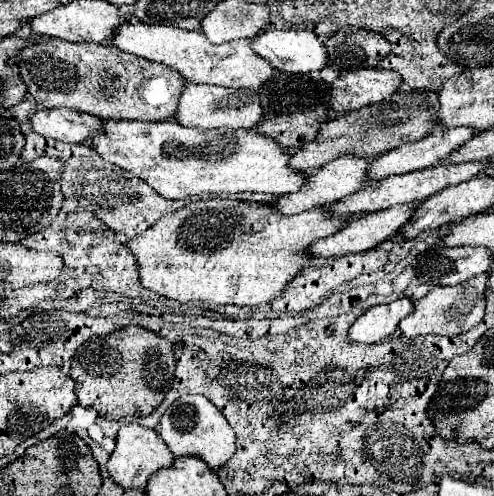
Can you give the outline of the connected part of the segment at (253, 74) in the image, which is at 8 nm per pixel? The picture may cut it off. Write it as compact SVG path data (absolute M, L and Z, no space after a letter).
M130 22L120 28L116 38L110 42L112 46L142 56L150 62L160 62L166 66L176 68L188 82L194 84L216 84L216 86L228 86L228 88L262 88L272 76L278 72L266 58L258 56L252 50L252 40L232 40L228 44L212 44L208 38L204 38L202 30L180 30L174 26L152 26L144 22Z

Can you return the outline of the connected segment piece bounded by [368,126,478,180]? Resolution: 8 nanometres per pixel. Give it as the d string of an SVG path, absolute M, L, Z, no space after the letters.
M456 126L456 128L448 128L448 130L436 130L428 136L424 136L422 140L416 140L416 142L410 142L410 144L404 144L404 146L398 146L382 156L378 156L370 170L368 170L368 176L372 180L378 180L378 178L388 178L392 174L406 174L406 172L414 172L414 170L424 170L424 168L430 168L430 166L436 166L438 162L446 160L454 150L458 150L460 146L464 146L470 138L474 138L478 134L478 130L472 130L468 126Z

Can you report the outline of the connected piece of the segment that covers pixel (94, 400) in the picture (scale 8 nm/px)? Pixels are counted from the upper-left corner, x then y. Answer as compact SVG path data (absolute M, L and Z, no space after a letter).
M124 326L112 334L88 340L72 358L84 362L84 370L70 370L76 382L80 406L94 408L102 418L120 420L124 416L150 414L172 388L174 380L174 348L172 342L148 332L142 326Z

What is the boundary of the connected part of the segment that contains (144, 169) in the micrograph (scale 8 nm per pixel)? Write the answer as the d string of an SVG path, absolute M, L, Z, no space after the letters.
M106 120L104 134L98 134L92 140L92 146L100 156L120 168L130 170L134 176L148 182L160 196L170 200L194 198L202 194L238 194L238 192L262 192L272 196L284 196L296 192L308 180L308 174L292 168L290 152L286 152L274 138L264 136L256 130L244 128L188 128L176 120L166 122L128 122L128 120Z

